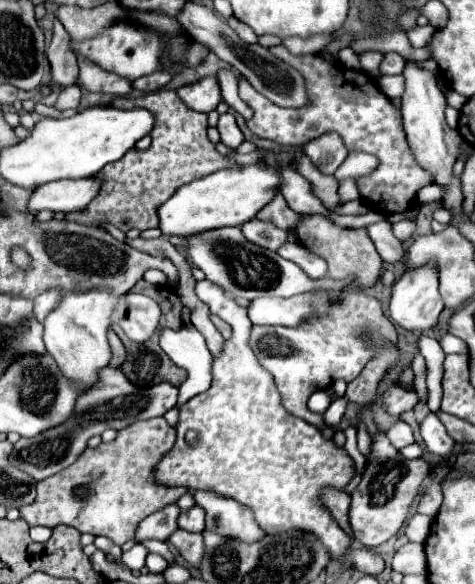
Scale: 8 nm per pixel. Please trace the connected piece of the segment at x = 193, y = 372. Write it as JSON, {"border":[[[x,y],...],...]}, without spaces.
{"border":[[[190,324],[180,330],[162,330],[160,348],[170,356],[170,360],[188,372],[188,380],[180,386],[178,406],[186,404],[196,394],[210,388],[212,382],[212,354],[206,346],[204,336]]]}

